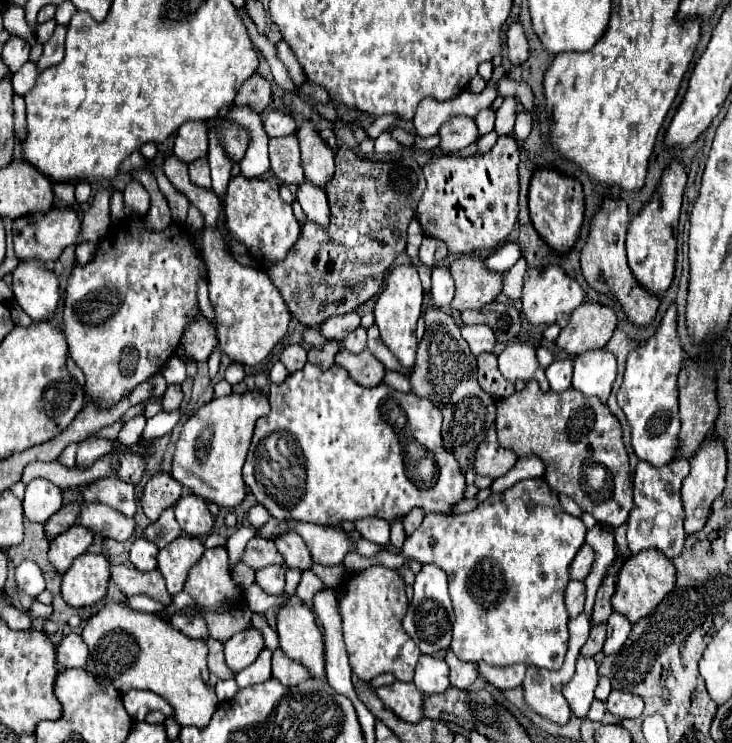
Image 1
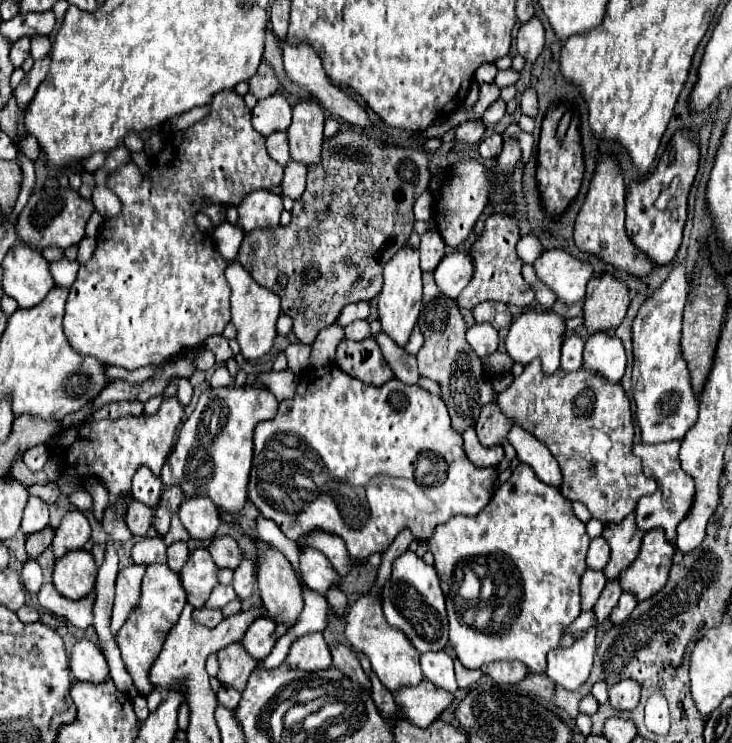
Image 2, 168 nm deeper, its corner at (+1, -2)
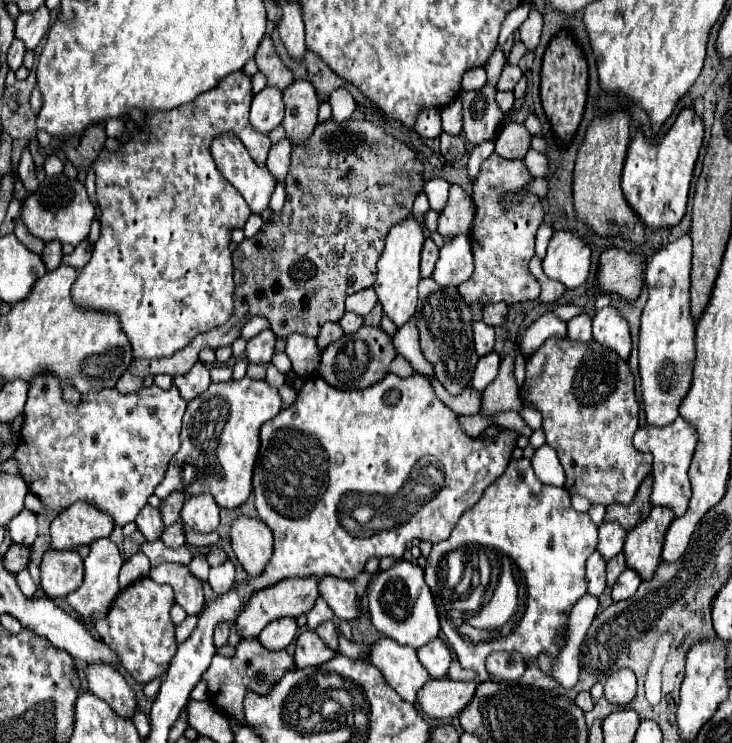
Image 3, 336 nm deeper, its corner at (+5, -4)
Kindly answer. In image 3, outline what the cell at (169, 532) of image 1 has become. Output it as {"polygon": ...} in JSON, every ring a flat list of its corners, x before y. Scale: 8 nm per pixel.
{"polygon":[[186,528,186,540,188,540,188,544,192,544,192,546,202,546,202,548,204,548,204,546,214,546,214,544,220,540,220,534,218,534,218,532,198,534,198,532]]}

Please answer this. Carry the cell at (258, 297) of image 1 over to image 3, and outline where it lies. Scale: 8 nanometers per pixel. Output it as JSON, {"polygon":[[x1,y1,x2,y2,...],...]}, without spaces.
{"polygon":[[262,330,260,334,256,334,254,338,248,340,246,346,246,358,250,362,258,362,258,364,268,364,274,356,274,346,276,346,276,338,272,330]]}

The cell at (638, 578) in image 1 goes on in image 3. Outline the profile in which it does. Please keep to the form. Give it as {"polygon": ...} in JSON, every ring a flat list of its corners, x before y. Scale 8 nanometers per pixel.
{"polygon":[[652,508,650,516,642,520,642,524,634,528,634,532,626,534,626,564,634,568,642,576,642,580,650,580,654,576,654,568,660,562,664,536,672,520,674,512,670,512,670,508]]}

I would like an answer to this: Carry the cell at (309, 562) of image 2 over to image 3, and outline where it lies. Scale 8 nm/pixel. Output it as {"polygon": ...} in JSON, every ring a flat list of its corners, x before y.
{"polygon":[[332,576,318,578,320,582,320,596,328,602,328,606,334,610,334,614,340,620,356,620,362,614,360,598,352,586,350,580,340,580]]}

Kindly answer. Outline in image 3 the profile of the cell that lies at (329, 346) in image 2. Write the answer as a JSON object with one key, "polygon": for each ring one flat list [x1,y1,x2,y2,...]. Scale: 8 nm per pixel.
{"polygon":[[328,322,322,330,320,330,320,334,318,334,318,348,320,350,324,350,328,344,332,344,332,342,336,342,338,338,342,338,342,328,340,328,340,324,338,322]]}

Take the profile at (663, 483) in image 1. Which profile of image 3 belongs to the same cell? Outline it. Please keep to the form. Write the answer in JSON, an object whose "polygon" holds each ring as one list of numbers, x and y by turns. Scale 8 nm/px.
{"polygon":[[678,420,674,424,668,424,666,428,650,428,650,424,642,422,634,434,634,446,642,452,652,452,654,456,654,488,652,488,652,506,668,506,674,510,676,516,682,516,688,508,692,490,688,482,688,466,694,456,698,434,694,432,694,426,688,420]]}

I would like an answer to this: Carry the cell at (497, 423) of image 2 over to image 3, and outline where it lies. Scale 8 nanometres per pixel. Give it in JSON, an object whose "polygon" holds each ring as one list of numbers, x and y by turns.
{"polygon":[[516,348,508,350,508,354,500,360,498,378,494,378,484,390,480,414,486,416,504,410,520,412,522,402,518,398,518,386,514,380,514,358,516,358]]}

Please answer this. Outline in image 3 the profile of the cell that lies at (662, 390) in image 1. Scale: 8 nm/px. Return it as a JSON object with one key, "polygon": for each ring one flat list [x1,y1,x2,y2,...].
{"polygon":[[682,234,678,240,662,246,646,266,648,302,642,312,638,360,642,376,644,412,648,424,666,426,678,418,678,406,692,382,692,364,696,348,696,322,690,316,690,260,692,240]]}

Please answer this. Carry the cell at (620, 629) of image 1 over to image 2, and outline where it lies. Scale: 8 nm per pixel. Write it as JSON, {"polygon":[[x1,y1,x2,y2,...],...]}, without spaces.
{"polygon":[[622,592,618,606,616,606,616,608,612,610,612,614,610,614,610,622,612,622,612,624,626,622,626,618,632,614,634,606,636,606,636,598,634,598,632,594,628,594,628,592]]}

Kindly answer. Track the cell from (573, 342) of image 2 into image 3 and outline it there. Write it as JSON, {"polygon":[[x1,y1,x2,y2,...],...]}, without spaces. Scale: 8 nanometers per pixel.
{"polygon":[[580,314,568,322,568,338,590,342,592,340,592,318,588,314]]}

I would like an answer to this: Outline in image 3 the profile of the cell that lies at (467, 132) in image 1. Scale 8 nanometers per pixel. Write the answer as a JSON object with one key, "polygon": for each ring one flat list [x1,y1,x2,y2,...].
{"polygon":[[484,84,480,90,462,94,464,104,464,138,472,144,494,140,504,124,504,112,498,108,494,96,496,86]]}

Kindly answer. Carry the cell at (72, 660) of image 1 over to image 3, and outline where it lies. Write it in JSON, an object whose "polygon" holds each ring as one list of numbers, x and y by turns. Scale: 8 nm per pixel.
{"polygon":[[90,664,86,678,92,694,108,702,118,716,132,720,138,710,138,698,118,670,104,664]]}

